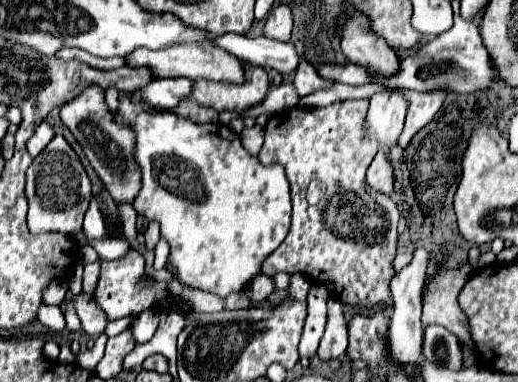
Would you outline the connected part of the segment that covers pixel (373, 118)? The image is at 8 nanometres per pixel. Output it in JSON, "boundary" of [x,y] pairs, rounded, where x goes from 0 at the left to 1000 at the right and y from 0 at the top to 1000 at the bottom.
{"boundary":[[[741,236],[714,251],[714,283],[707,309],[707,351],[726,361],[741,393],[764,377],[780,304],[788,293],[788,262],[772,236]]]}

